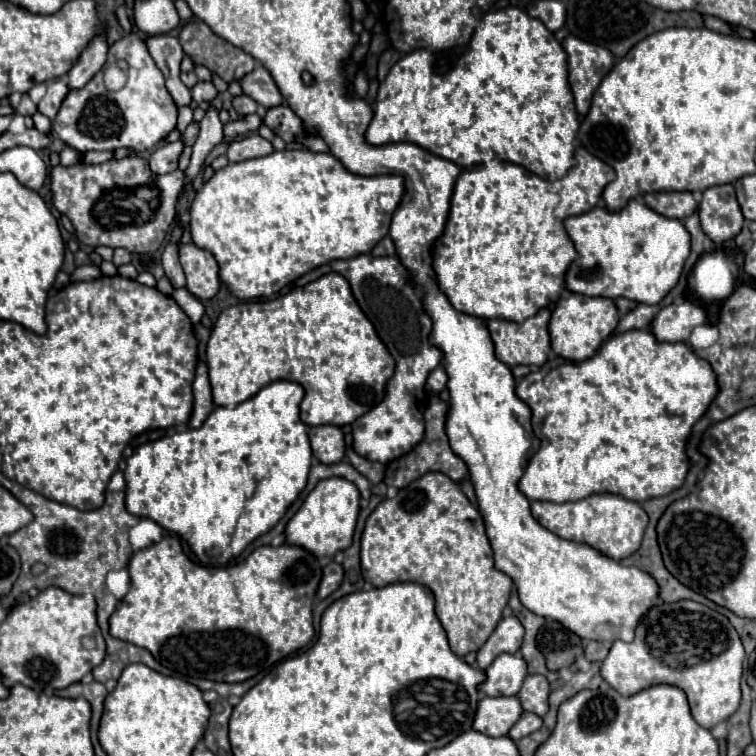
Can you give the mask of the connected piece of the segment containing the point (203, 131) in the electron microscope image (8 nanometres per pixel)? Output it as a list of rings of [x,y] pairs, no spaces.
[[[216,97],[212,101],[212,109],[206,111],[206,117],[200,121],[200,137],[196,139],[194,147],[192,147],[192,159],[190,159],[190,165],[188,169],[184,171],[186,175],[186,183],[192,183],[194,177],[200,173],[202,169],[202,163],[206,159],[206,155],[212,151],[212,147],[216,147],[224,133],[222,133],[222,123],[218,119],[218,113],[220,113],[220,97]]]

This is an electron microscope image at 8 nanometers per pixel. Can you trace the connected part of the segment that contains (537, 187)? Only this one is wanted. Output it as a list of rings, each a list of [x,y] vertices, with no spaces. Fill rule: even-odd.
[[[580,149],[578,165],[558,181],[546,181],[520,165],[504,161],[492,161],[488,167],[464,169],[454,185],[444,235],[434,247],[434,271],[438,275],[440,291],[448,297],[450,305],[460,313],[482,319],[508,319],[522,323],[554,303],[566,285],[564,281],[570,263],[578,257],[574,243],[564,229],[564,219],[570,215],[582,215],[596,207],[604,187],[614,177],[614,169],[586,149]]]

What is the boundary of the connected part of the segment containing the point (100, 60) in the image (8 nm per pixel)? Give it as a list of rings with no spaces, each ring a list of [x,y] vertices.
[[[98,35],[86,47],[86,51],[80,55],[80,61],[70,69],[70,73],[68,73],[68,87],[70,89],[84,87],[102,69],[104,61],[106,61],[106,51],[108,51],[106,35]]]

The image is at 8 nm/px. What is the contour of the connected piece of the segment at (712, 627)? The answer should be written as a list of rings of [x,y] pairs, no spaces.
[[[682,599],[674,603],[658,601],[640,617],[632,643],[624,643],[620,639],[614,641],[608,657],[602,661],[602,677],[620,695],[634,695],[658,683],[676,685],[684,689],[684,693],[688,695],[690,709],[696,723],[706,729],[712,729],[716,723],[726,721],[740,705],[740,679],[742,679],[744,655],[746,653],[736,629],[730,625],[730,621],[722,613],[690,599]]]

